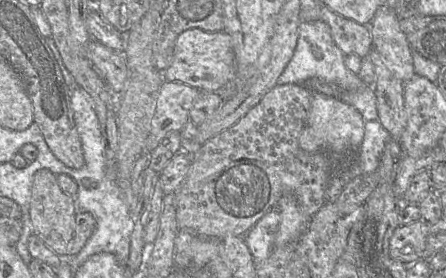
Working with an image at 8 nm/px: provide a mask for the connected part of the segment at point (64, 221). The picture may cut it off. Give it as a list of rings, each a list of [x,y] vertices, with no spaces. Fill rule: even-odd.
[[[38,170],[31,186],[30,221],[33,234],[58,256],[66,256],[73,237],[75,216],[78,208],[74,197],[66,195],[57,183],[57,176],[50,170]]]

